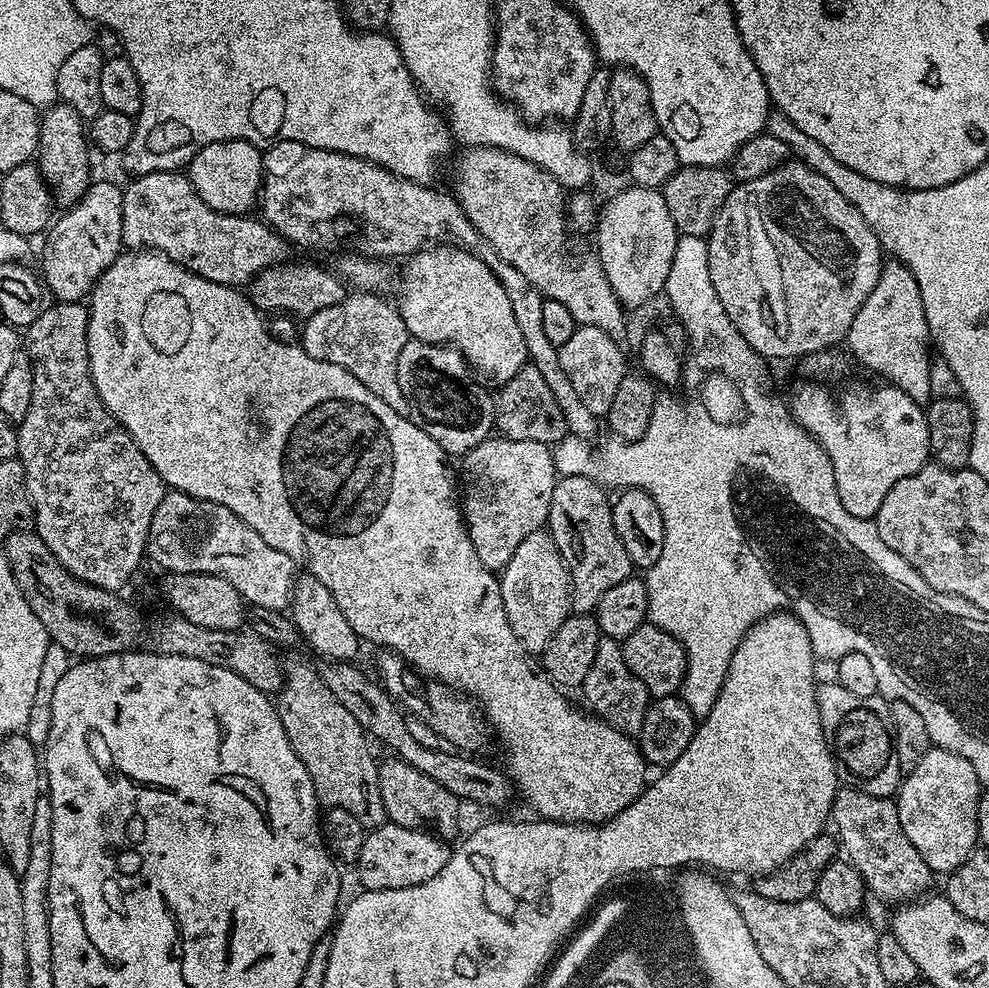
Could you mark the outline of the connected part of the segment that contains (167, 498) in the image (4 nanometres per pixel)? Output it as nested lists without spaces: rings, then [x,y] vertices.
[[[175,490],[165,491],[162,502],[158,502],[158,510],[154,510],[154,518],[148,527],[147,555],[152,556],[156,564],[164,567],[165,573],[185,572],[186,574],[214,574],[224,576],[238,590],[249,605],[266,608],[275,612],[284,612],[292,599],[292,587],[296,585],[298,575],[297,561],[291,560],[282,550],[274,550],[258,530],[250,530],[238,514],[226,510],[226,506],[215,504],[209,500],[195,500],[190,494]]]

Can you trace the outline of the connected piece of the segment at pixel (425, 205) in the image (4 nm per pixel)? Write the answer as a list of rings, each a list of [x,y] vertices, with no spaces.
[[[297,140],[275,141],[263,153],[263,158],[264,183],[262,195],[258,201],[258,212],[264,223],[279,232],[289,245],[301,244],[302,247],[308,248],[311,244],[340,244],[344,240],[344,231],[348,228],[348,220],[344,216],[349,216],[352,219],[351,247],[365,256],[407,258],[413,252],[419,252],[441,242],[475,252],[480,259],[486,262],[486,266],[490,266],[490,270],[498,278],[498,282],[502,282],[502,290],[506,290],[506,298],[510,298],[510,306],[514,309],[518,330],[522,330],[522,339],[526,341],[528,363],[535,366],[538,374],[542,374],[542,379],[546,381],[546,386],[550,386],[550,394],[554,394],[554,398],[558,402],[558,410],[562,410],[562,418],[566,418],[569,433],[581,438],[595,437],[598,418],[594,414],[590,414],[590,406],[586,406],[586,402],[582,402],[578,390],[574,390],[566,370],[562,370],[559,347],[554,342],[550,342],[550,338],[546,338],[546,333],[542,330],[542,306],[546,297],[532,285],[530,278],[526,278],[526,274],[514,270],[514,266],[510,266],[510,262],[501,258],[482,238],[482,234],[478,234],[478,230],[470,222],[470,218],[466,218],[455,195],[448,193],[447,196],[446,193],[439,192],[436,186],[407,180],[369,160],[321,148],[308,148]]]

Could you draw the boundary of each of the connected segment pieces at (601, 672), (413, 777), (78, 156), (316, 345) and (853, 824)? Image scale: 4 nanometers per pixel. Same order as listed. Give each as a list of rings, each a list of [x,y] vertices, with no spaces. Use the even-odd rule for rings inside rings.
[[[600,639],[598,651],[594,653],[594,663],[590,665],[582,685],[583,692],[584,700],[589,704],[587,707],[605,724],[616,728],[624,736],[639,737],[650,697],[646,686],[642,686],[642,682],[630,674],[630,666],[626,666],[626,658],[622,658],[621,641]]]
[[[388,758],[379,765],[380,789],[382,790],[382,806],[386,806],[386,814],[391,823],[413,828],[419,832],[430,832],[433,836],[449,838],[460,828],[460,808],[462,801],[446,786],[438,786],[434,778],[426,778],[414,766],[402,759]]]
[[[57,102],[41,115],[38,167],[47,180],[57,205],[71,206],[84,197],[84,191],[90,183],[88,148],[90,149],[90,140],[86,135],[85,121],[68,104]]]
[[[353,291],[351,294],[345,295],[342,302],[338,302],[334,306],[326,306],[326,310],[318,310],[313,316],[307,317],[302,324],[302,347],[306,350],[306,354],[310,354],[310,358],[318,358],[330,362],[334,366],[342,366],[342,370],[350,370],[350,374],[354,374],[354,378],[358,378],[358,382],[362,382],[362,386],[366,386],[366,390],[370,390],[374,394],[378,394],[378,398],[382,398],[382,402],[386,402],[386,406],[390,406],[390,410],[395,412],[407,413],[408,399],[402,390],[402,382],[398,382],[398,354],[402,354],[402,346],[406,346],[406,342],[410,339],[406,330],[406,322],[402,322],[402,314],[399,307],[395,303],[387,304],[383,295],[374,292]]]
[[[844,786],[837,791],[832,803],[831,819],[834,824],[836,820],[834,836],[843,855],[848,863],[856,867],[858,874],[864,879],[865,889],[871,895],[873,892],[878,899],[895,905],[897,902],[908,902],[913,898],[919,898],[931,889],[928,887],[934,880],[934,874],[930,870],[930,866],[926,866],[926,862],[922,862],[922,854],[918,854],[918,850],[914,850],[910,838],[906,838],[906,830],[902,830],[902,822],[898,822],[895,799],[886,796],[871,796],[865,792],[859,792],[857,788]]]

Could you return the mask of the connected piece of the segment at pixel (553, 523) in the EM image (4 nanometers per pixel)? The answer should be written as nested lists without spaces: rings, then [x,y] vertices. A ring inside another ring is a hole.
[[[560,476],[554,486],[554,498],[550,498],[550,514],[546,525],[560,551],[560,557],[568,568],[568,580],[572,584],[572,612],[595,613],[602,594],[618,586],[634,569],[622,538],[614,530],[613,501],[609,493],[596,481],[585,476]]]

